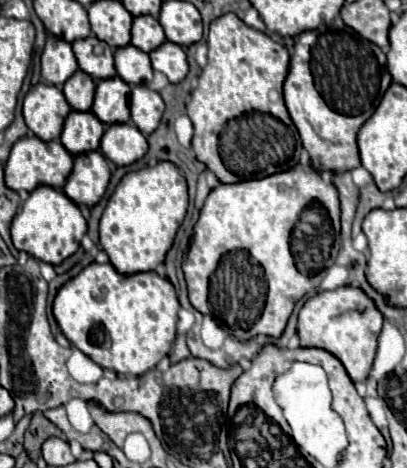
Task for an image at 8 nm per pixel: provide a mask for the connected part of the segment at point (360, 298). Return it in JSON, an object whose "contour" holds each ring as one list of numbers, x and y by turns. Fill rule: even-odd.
{"contour":[[342,286,332,292,318,292,318,296,310,298,298,316,298,336,300,346,304,348,322,348,336,356,346,368,352,382,364,382,370,374,378,336,382,332,384,318,376,310,374,302,358,288]]}

